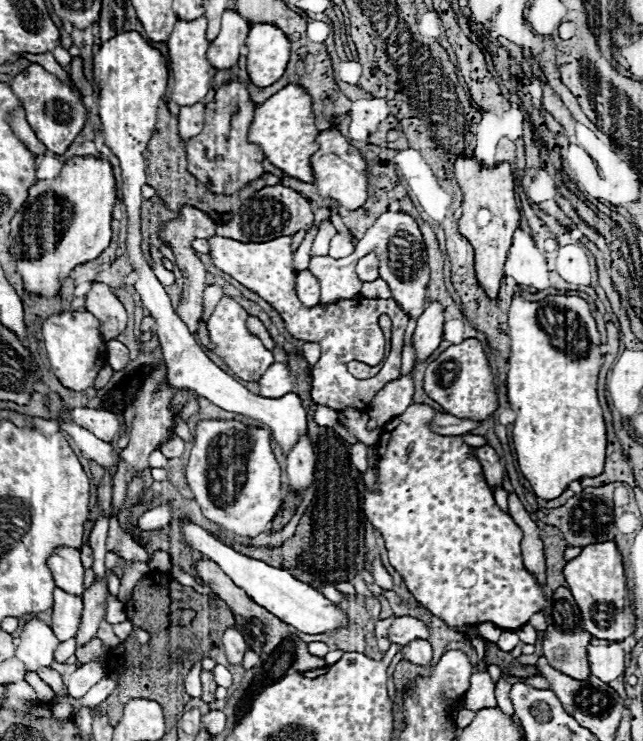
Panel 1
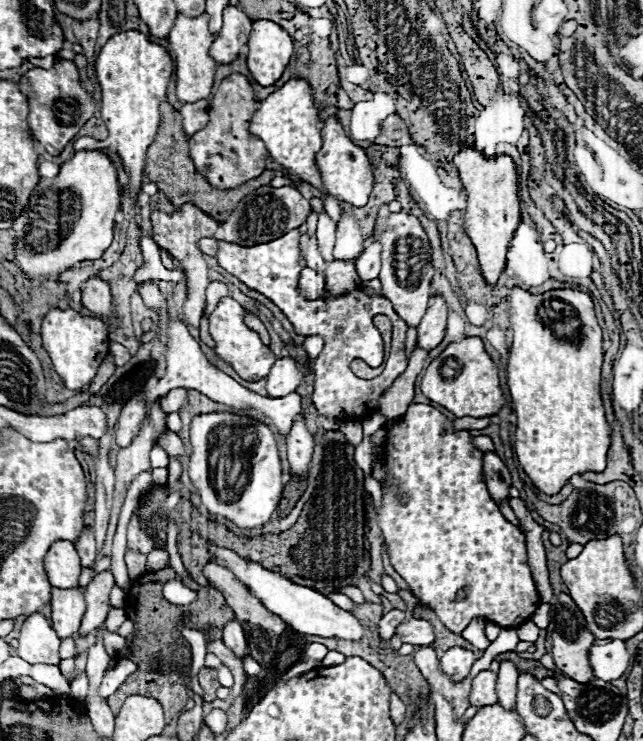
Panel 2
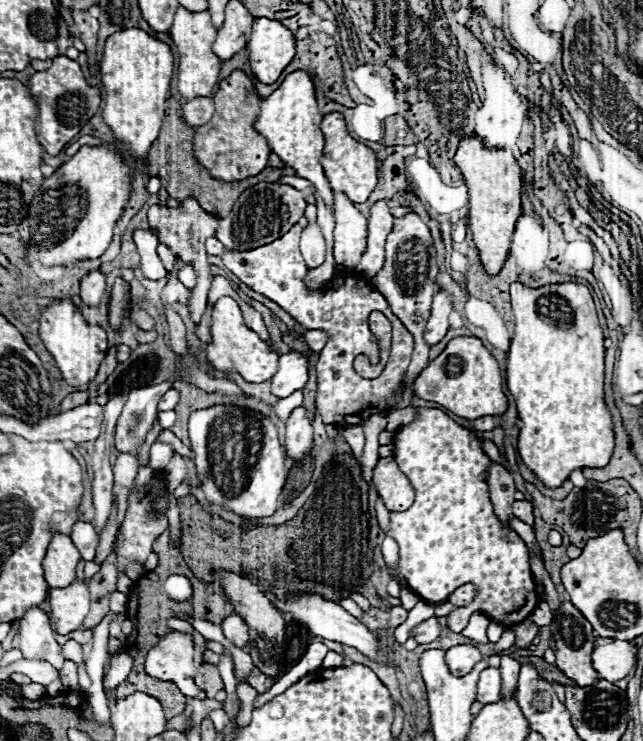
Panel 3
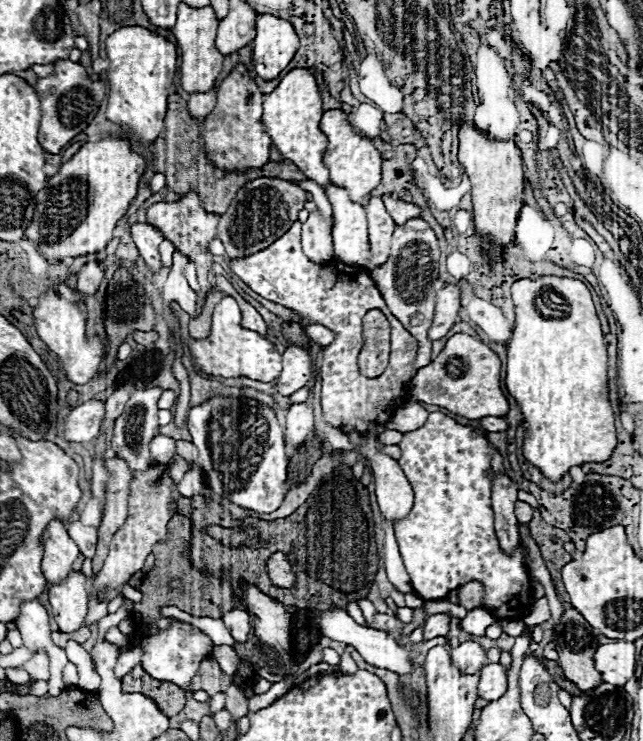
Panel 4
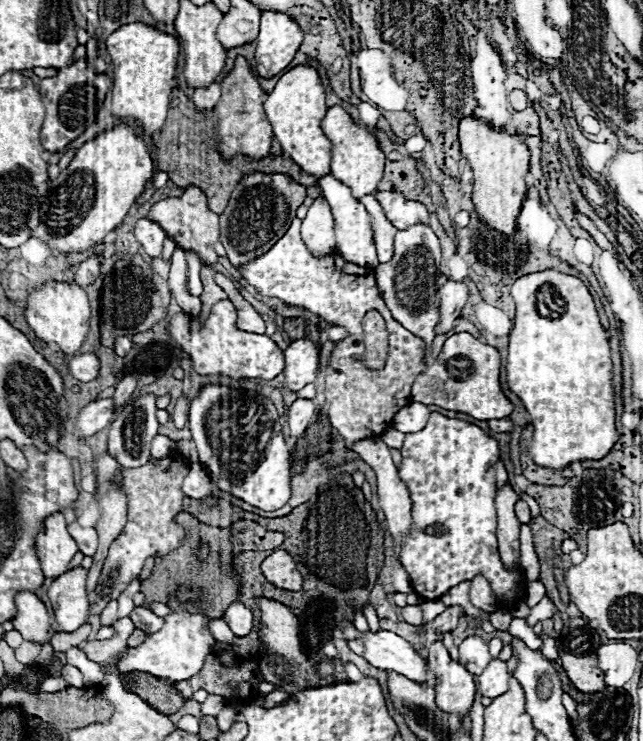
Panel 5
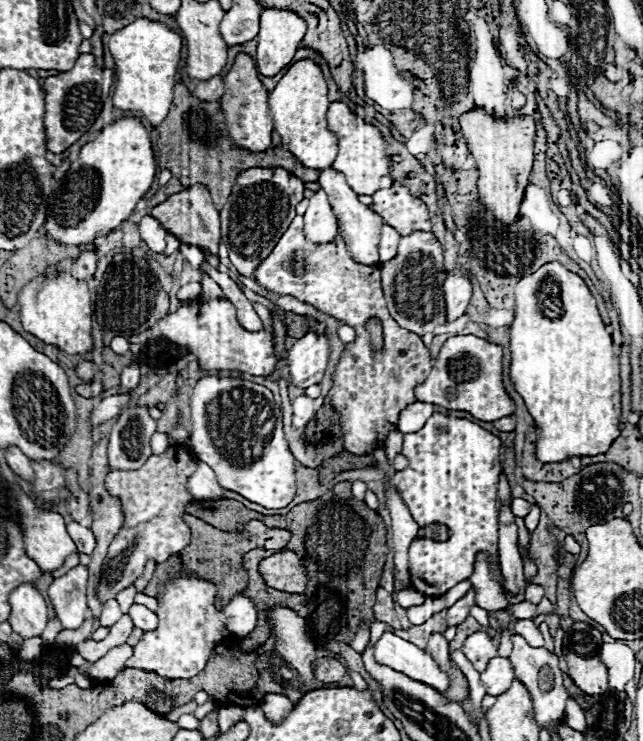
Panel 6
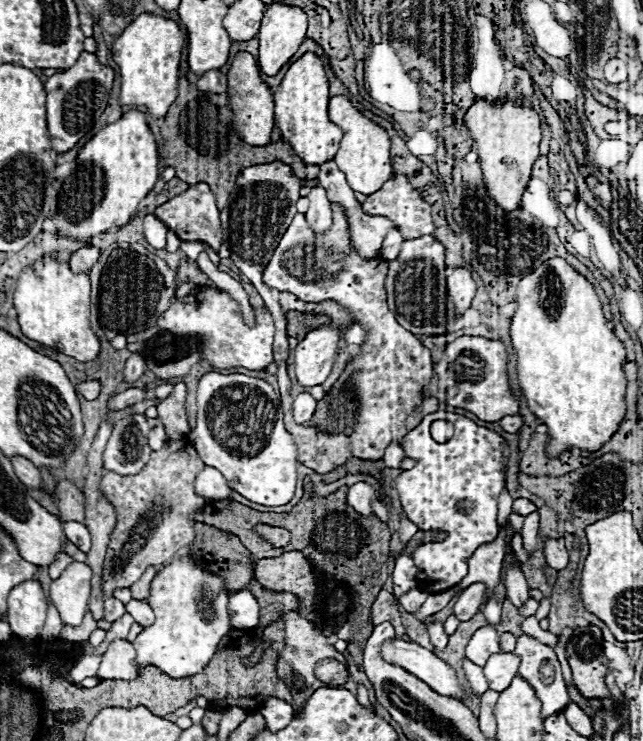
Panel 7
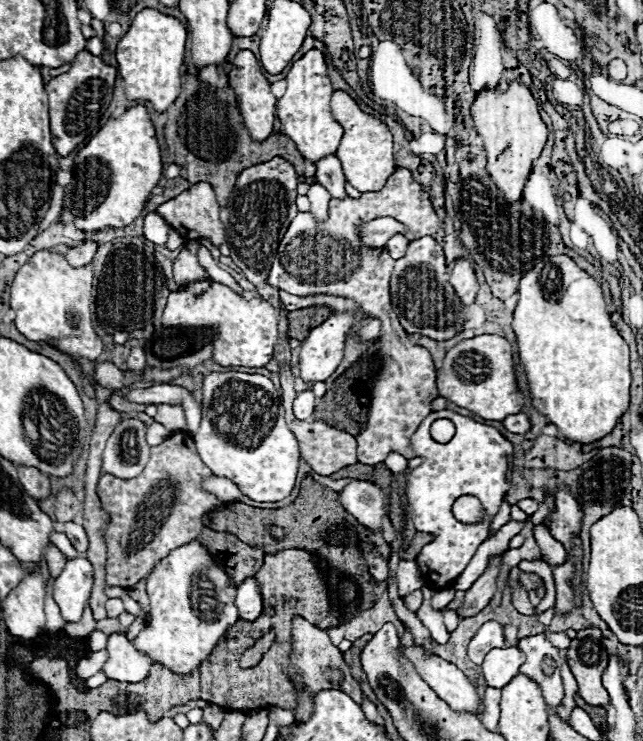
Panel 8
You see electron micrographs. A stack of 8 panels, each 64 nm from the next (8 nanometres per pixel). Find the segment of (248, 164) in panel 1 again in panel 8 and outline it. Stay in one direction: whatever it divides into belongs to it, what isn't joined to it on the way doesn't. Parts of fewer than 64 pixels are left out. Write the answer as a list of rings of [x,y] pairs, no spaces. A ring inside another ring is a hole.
[[[250,50],[238,52],[238,56],[234,58],[234,68],[230,70],[228,78],[230,86],[238,96],[238,104],[242,108],[242,116],[250,136],[254,136],[254,140],[266,140],[272,134],[272,122],[276,118],[276,98],[270,92],[270,82],[264,78],[256,56]]]

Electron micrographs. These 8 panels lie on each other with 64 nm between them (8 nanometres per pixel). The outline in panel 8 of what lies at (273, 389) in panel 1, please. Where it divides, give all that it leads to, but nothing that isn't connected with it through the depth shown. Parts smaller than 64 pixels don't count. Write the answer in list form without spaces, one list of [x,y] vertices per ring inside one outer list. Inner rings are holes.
[[[354,312],[330,314],[302,344],[300,376],[306,382],[326,380],[342,362],[346,338],[354,328]]]

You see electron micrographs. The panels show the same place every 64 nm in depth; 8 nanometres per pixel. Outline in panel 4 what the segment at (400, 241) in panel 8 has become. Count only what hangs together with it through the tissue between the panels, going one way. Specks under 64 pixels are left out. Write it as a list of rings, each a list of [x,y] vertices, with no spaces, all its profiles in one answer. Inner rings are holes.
[[[372,196],[366,200],[366,212],[368,212],[368,232],[370,232],[370,246],[372,246],[372,260],[364,264],[364,268],[370,272],[384,264],[390,256],[390,240],[392,232],[396,228],[394,220],[390,220],[390,214],[386,212],[382,200],[378,196]]]

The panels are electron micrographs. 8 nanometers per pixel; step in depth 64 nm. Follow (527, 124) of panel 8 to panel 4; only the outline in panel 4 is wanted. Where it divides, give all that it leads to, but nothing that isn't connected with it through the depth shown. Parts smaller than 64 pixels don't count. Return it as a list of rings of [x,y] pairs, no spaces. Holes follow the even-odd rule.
[[[462,124],[458,160],[464,166],[472,182],[474,224],[480,236],[488,236],[492,242],[506,246],[514,240],[514,226],[522,208],[524,194],[524,156],[514,142],[494,140],[474,124]]]

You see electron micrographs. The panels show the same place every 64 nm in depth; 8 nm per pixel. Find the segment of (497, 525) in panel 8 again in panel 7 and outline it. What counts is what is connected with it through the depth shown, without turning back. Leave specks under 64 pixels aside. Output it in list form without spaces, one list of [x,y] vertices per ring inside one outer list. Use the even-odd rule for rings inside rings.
[[[504,490],[502,496],[498,498],[498,526],[502,526],[508,520],[510,512],[512,512],[512,498]]]

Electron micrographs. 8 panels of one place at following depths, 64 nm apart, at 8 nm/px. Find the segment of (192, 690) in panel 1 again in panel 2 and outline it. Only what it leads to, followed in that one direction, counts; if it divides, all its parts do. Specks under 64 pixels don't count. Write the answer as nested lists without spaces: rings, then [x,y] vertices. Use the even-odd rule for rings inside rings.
[[[178,624],[180,626],[180,632],[182,636],[190,642],[190,648],[192,648],[192,674],[190,674],[190,684],[194,688],[196,694],[202,694],[202,688],[198,686],[196,682],[196,672],[204,666],[204,656],[206,656],[206,638],[202,632],[194,630],[194,628],[188,628],[186,624]]]

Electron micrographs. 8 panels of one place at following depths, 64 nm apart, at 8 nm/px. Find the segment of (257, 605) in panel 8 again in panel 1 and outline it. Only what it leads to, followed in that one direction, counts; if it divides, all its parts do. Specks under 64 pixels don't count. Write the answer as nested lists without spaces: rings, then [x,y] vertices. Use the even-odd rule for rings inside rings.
[[[230,626],[230,628],[224,632],[222,644],[224,644],[224,650],[226,650],[228,660],[230,660],[232,664],[242,664],[242,656],[244,656],[244,652],[248,650],[248,644],[244,642],[244,636],[236,630],[236,626]]]

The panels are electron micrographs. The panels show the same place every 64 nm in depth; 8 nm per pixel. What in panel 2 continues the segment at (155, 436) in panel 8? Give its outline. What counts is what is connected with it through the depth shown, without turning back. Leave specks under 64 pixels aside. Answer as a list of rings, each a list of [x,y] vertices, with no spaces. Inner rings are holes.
[[[156,444],[150,452],[150,462],[152,462],[152,468],[166,468],[170,462],[170,456],[166,454],[166,450],[162,446]]]

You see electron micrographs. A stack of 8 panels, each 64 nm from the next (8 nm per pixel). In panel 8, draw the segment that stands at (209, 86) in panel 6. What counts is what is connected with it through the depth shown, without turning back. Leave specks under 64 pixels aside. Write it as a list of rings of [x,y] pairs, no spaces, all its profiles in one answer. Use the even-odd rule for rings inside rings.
[[[218,64],[218,66],[204,66],[198,70],[198,76],[202,82],[210,84],[210,86],[216,86],[216,88],[222,88],[228,84],[228,76],[224,72],[224,68]]]

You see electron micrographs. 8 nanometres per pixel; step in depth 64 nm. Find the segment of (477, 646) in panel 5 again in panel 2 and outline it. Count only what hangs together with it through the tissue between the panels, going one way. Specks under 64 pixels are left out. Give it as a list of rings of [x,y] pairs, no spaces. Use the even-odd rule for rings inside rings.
[[[460,646],[446,650],[444,656],[440,658],[442,672],[446,672],[452,680],[464,680],[474,662],[476,662],[476,654],[472,650],[460,648]]]

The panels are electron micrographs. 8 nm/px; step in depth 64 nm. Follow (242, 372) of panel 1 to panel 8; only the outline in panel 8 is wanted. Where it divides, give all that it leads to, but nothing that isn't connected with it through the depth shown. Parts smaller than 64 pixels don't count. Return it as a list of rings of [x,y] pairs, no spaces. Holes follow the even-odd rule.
[[[194,280],[170,292],[166,310],[162,314],[162,324],[216,328],[218,338],[214,342],[216,346],[212,358],[220,366],[264,368],[272,360],[274,344],[278,340],[278,312],[272,304],[268,304],[264,298],[246,300],[232,288],[210,280]]]

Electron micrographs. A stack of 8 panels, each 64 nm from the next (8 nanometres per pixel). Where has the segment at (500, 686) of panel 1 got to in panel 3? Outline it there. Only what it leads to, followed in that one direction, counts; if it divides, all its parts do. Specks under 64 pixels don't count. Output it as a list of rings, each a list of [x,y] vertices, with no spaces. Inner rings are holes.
[[[502,656],[502,664],[500,664],[500,672],[502,672],[502,698],[512,694],[516,688],[516,680],[518,680],[518,672],[520,672],[520,664],[510,658],[510,656]]]

